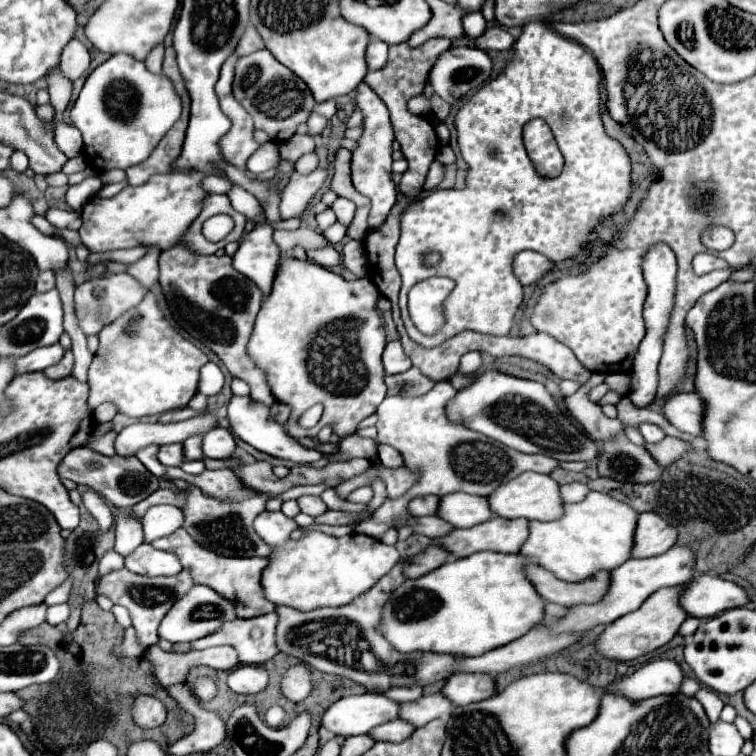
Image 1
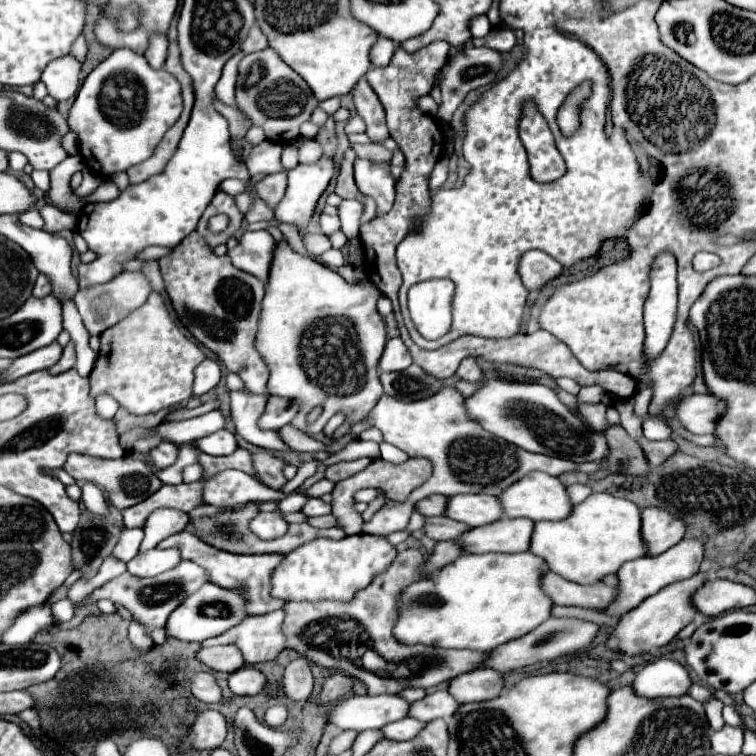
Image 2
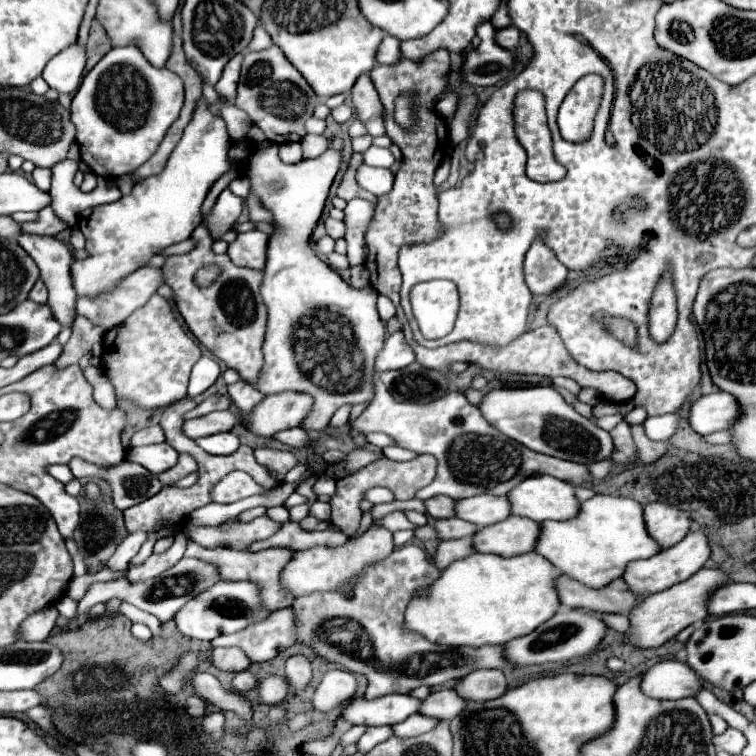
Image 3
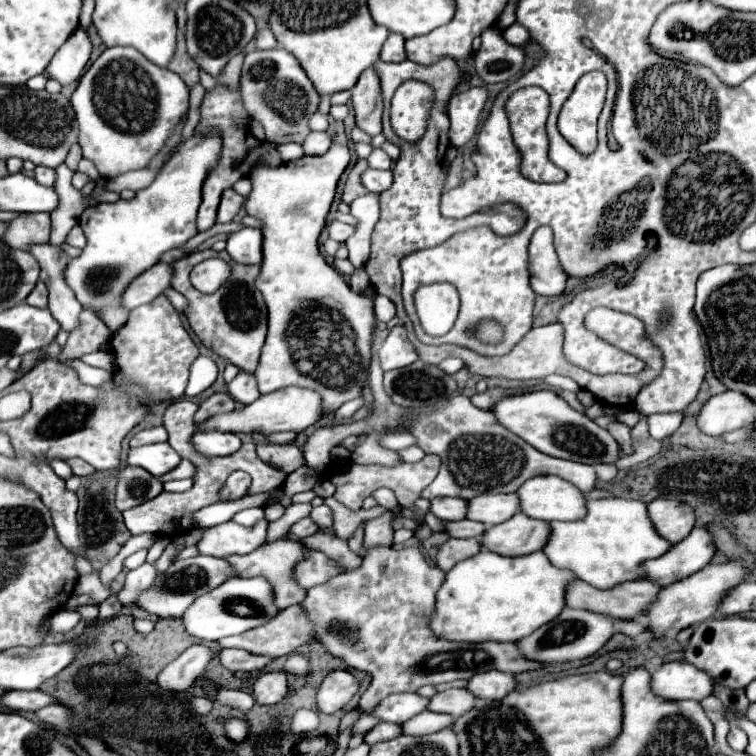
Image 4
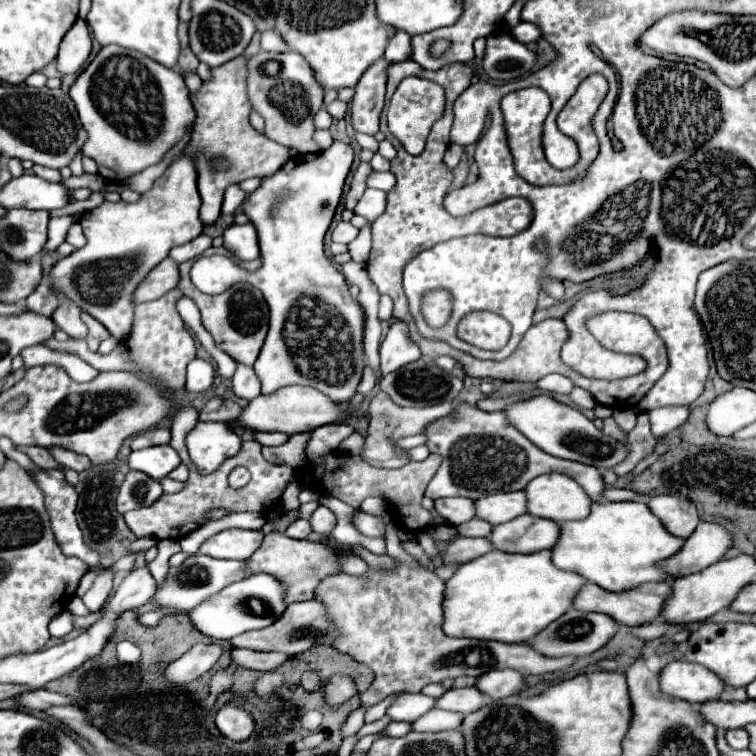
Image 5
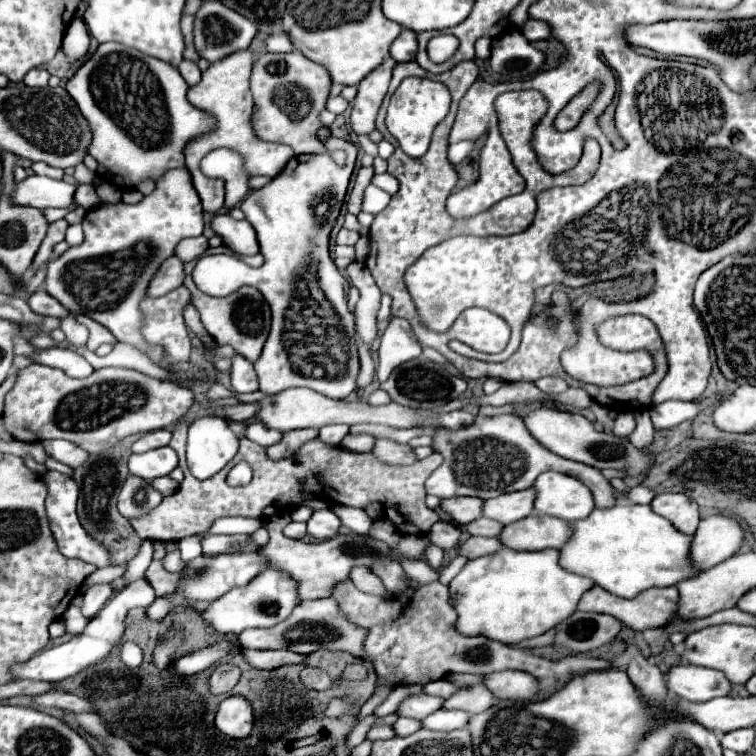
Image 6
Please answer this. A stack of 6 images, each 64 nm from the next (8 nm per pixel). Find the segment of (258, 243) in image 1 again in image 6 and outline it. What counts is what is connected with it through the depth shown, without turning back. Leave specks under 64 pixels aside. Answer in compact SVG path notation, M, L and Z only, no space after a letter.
M218 214L212 218L212 230L222 236L224 246L232 248L238 254L256 254L258 248L258 240L256 240L256 232L250 226L248 220L234 220L226 214Z

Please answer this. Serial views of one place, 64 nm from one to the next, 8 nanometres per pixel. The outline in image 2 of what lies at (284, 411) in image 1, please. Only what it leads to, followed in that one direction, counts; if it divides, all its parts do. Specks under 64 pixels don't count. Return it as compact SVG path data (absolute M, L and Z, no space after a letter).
M270 396L258 420L258 426L262 426L262 430L280 430L282 426L290 424L298 412L300 412L300 404L296 400L282 398L282 396Z

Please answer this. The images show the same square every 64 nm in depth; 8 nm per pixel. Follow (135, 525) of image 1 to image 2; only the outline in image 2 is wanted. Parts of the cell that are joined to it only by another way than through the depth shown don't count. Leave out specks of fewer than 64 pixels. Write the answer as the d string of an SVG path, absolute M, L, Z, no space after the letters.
M124 528L122 530L122 538L118 540L118 546L114 548L112 556L122 560L122 562L130 562L138 554L142 538L144 538L144 532L140 528L134 528L134 530Z

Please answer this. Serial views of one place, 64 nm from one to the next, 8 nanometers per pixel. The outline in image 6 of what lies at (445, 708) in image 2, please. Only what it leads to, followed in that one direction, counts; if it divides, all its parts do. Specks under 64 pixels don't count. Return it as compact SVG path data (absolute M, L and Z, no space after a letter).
M478 684L470 688L460 688L454 696L450 696L444 702L444 708L450 708L450 710L456 708L456 710L466 710L470 714L478 714L494 706L494 702L496 702L494 694L484 684Z

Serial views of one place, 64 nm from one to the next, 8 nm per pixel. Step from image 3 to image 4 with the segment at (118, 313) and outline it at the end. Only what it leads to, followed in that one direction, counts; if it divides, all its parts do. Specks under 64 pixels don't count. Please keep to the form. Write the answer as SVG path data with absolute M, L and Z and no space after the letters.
M158 262L156 266L146 270L146 274L140 274L126 288L126 294L122 294L122 304L126 306L126 310L134 310L136 306L148 304L150 300L158 298L166 288L170 288L172 274L172 264L166 262Z

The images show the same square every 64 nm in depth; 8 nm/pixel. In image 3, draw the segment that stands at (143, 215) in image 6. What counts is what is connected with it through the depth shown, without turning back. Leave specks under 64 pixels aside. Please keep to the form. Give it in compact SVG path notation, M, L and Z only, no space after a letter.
M200 104L160 174L138 182L132 194L122 196L118 202L102 204L82 214L78 224L86 236L88 258L74 260L70 266L72 284L80 298L112 292L122 278L144 268L160 250L192 236L200 222L200 206L214 178L230 170L228 140L226 122L212 116L206 104Z

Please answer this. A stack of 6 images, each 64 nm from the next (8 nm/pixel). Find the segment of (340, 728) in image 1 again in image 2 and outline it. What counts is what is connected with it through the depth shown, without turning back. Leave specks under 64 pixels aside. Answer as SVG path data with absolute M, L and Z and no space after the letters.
M348 696L334 704L330 722L342 730L364 732L372 728L384 728L390 722L406 718L408 710L410 702L406 702L402 696Z

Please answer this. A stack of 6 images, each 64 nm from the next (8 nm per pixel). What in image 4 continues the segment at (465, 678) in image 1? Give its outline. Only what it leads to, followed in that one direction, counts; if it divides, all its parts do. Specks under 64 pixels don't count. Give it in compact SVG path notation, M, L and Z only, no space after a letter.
M488 670L482 674L474 674L474 678L468 680L468 690L478 694L478 698L482 700L500 700L514 688L516 688L516 678L510 672Z

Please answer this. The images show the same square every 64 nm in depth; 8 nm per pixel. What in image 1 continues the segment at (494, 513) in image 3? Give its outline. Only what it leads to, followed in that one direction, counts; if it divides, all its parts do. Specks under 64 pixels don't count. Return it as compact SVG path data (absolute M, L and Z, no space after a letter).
M458 492L458 494L442 496L438 516L446 518L446 522L450 524L458 524L458 522L480 522L482 524L494 518L494 512L490 510L488 498Z

